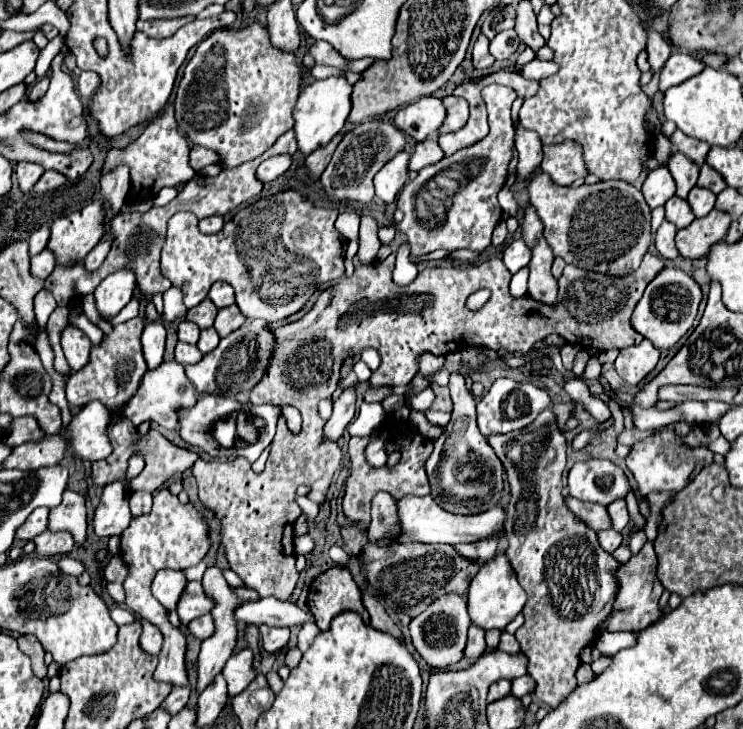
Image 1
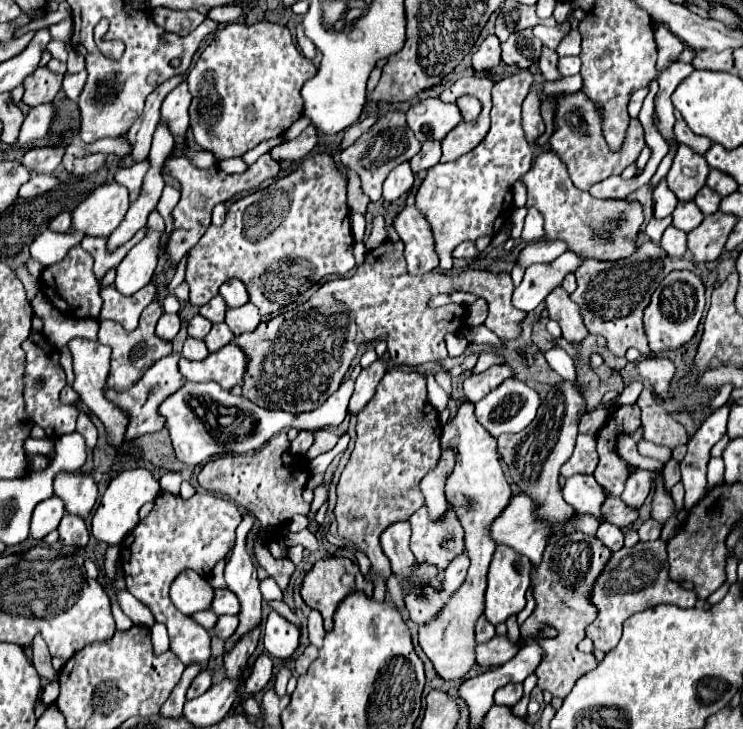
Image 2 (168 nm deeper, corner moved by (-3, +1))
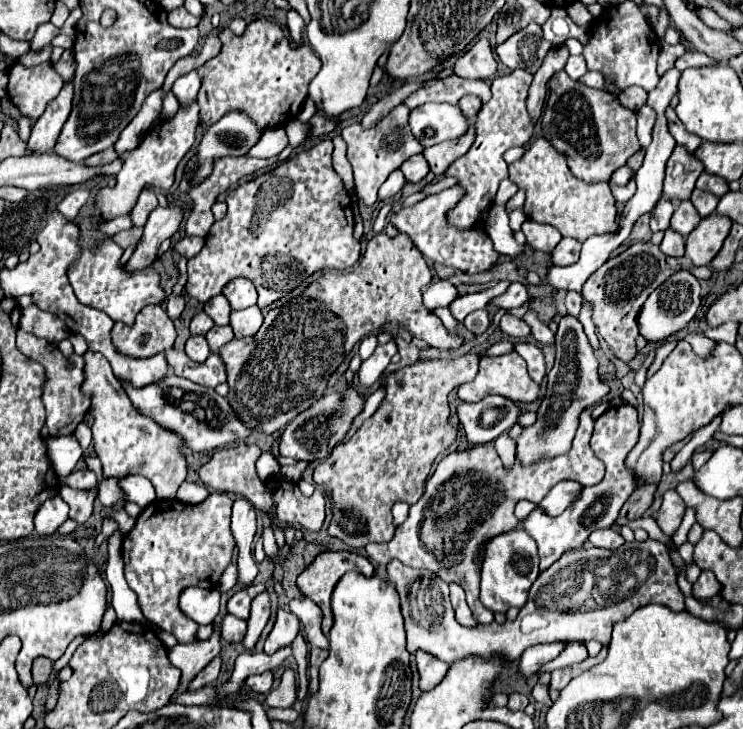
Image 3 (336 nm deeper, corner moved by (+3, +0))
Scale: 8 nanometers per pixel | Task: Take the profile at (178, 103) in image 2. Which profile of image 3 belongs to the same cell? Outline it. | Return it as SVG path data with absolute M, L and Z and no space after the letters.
M197 70L177 78L177 82L173 84L173 92L177 94L177 100L181 102L181 106L185 106L185 102L193 102L199 88L201 88L201 76L197 74Z

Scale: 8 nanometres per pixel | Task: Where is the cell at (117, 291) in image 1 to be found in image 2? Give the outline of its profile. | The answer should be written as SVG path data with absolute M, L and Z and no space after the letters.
M153 209L149 213L147 221L147 235L141 239L129 253L127 257L117 265L117 277L115 277L115 289L121 295L133 295L141 287L145 287L155 271L157 257L161 253L161 237L165 233L165 221Z

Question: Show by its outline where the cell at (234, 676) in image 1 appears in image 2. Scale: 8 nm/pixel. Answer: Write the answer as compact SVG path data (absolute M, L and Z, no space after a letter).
M259 655L249 669L251 669L251 671L249 671L247 679L245 679L245 693L247 693L247 695L265 689L265 685L267 685L269 679L273 677L273 673L271 673L273 663L271 663L271 659L269 659L267 655Z

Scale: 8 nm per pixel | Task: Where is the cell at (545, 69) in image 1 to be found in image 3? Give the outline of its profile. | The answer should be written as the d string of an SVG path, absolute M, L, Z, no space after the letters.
M569 56L567 60L567 66L565 66L565 72L569 74L569 78L573 80L579 80L585 72L587 72L587 64L585 64L585 58L583 56Z

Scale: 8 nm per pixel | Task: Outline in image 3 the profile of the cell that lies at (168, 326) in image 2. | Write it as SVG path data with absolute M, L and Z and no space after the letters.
M169 294L169 296L167 296L167 314L169 314L173 320L181 316L183 308L185 308L185 296L183 296L183 294Z

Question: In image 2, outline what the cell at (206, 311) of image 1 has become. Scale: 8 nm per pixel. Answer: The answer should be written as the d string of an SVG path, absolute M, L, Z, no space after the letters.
M217 295L217 297L213 297L207 305L203 305L203 307L199 309L199 315L203 315L205 319L209 319L211 323L221 323L223 317L225 317L225 311L227 311L225 301Z

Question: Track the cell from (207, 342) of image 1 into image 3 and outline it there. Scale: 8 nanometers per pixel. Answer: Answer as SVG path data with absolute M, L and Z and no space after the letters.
M213 326L213 328L211 328L207 334L205 334L205 338L207 338L207 342L209 342L211 352L217 352L217 350L219 350L223 344L231 342L231 340L235 338L235 334L233 334L231 326L223 326L223 328Z

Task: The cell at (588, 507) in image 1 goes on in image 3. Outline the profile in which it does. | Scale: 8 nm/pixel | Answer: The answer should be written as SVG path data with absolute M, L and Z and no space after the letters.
M647 484L647 486L641 486L635 494L631 494L631 498L621 508L621 518L627 518L627 520L641 518L645 510L653 504L655 490L657 490L657 484Z

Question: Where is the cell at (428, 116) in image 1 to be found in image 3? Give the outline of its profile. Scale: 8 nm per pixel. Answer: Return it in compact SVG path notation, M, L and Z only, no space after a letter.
M423 104L415 110L411 110L409 126L413 136L425 146L435 146L443 140L455 140L461 138L469 122L463 116L459 106L449 104Z

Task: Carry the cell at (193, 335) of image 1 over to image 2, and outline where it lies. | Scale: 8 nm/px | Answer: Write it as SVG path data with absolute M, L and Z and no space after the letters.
M195 315L195 317L189 321L189 325L187 325L187 333L189 333L189 337L193 337L193 339L205 339L205 335L209 333L209 329L211 329L211 321L207 321L207 319L201 317L201 315Z

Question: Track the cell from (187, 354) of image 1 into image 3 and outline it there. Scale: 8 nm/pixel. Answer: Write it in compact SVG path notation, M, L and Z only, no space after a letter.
M191 336L187 340L187 344L185 344L185 352L195 362L205 362L209 358L209 354L211 354L205 336Z

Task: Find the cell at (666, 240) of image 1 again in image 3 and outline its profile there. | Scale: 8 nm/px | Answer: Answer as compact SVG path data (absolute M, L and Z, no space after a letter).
M667 230L665 238L661 242L661 250L667 256L683 256L685 254L685 238L681 234L677 234L675 230Z

